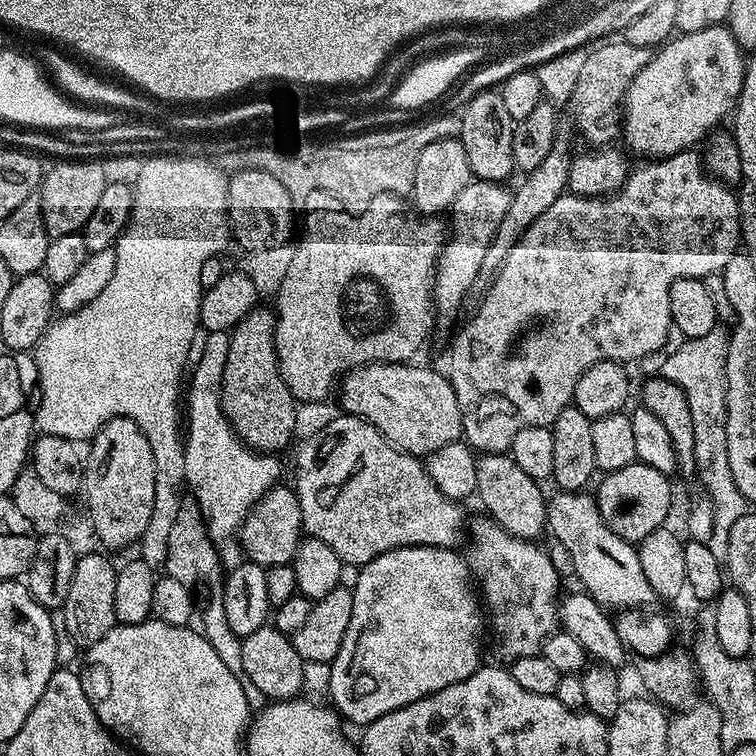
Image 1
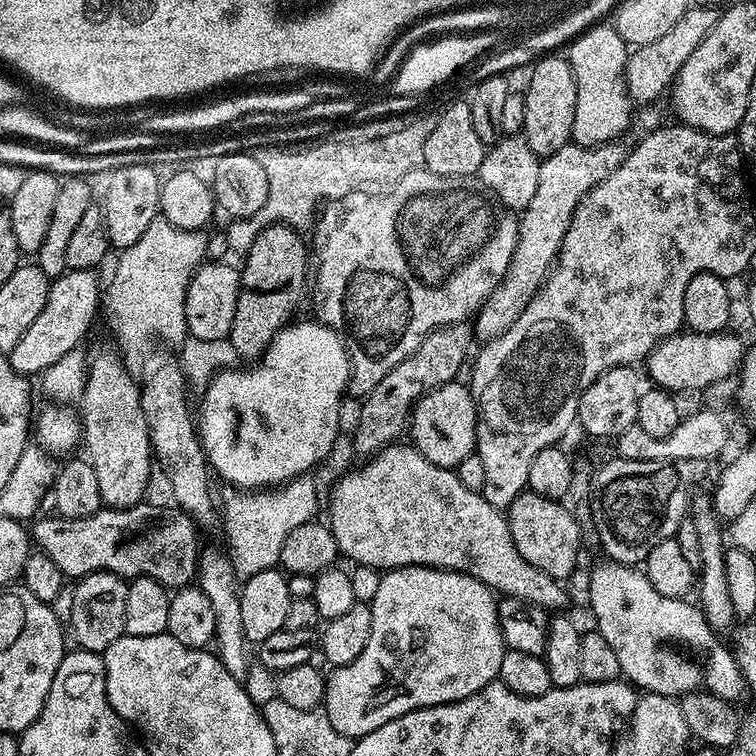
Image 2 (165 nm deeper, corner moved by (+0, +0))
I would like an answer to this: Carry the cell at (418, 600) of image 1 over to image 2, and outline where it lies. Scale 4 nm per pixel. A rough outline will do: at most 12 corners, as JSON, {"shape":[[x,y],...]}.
{"shape":[[464,572],[381,575],[370,639],[322,711],[359,738],[499,677],[498,598]]}

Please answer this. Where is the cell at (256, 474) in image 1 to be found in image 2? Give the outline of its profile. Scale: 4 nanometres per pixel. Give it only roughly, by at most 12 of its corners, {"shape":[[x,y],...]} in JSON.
{"shape":[[315,475],[222,502],[237,580],[280,564],[290,532],[317,519]]}

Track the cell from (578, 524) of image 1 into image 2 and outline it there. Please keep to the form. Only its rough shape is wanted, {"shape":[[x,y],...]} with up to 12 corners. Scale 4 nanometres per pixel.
{"shape":[[630,564],[592,568],[588,608],[623,679],[679,698],[746,692],[695,603]]}

